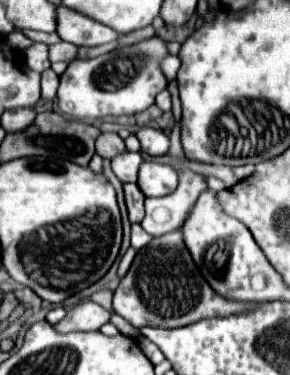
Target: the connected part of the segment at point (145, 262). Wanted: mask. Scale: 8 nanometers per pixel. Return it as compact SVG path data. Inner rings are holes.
M181 230L153 238L145 248L141 248L129 272L121 278L113 294L113 312L123 316L135 328L143 328L145 324L161 326L161 328L179 328L199 322L203 318L245 312L253 306L257 304L231 302L215 294L215 290L205 282L205 278L197 270L183 242Z

